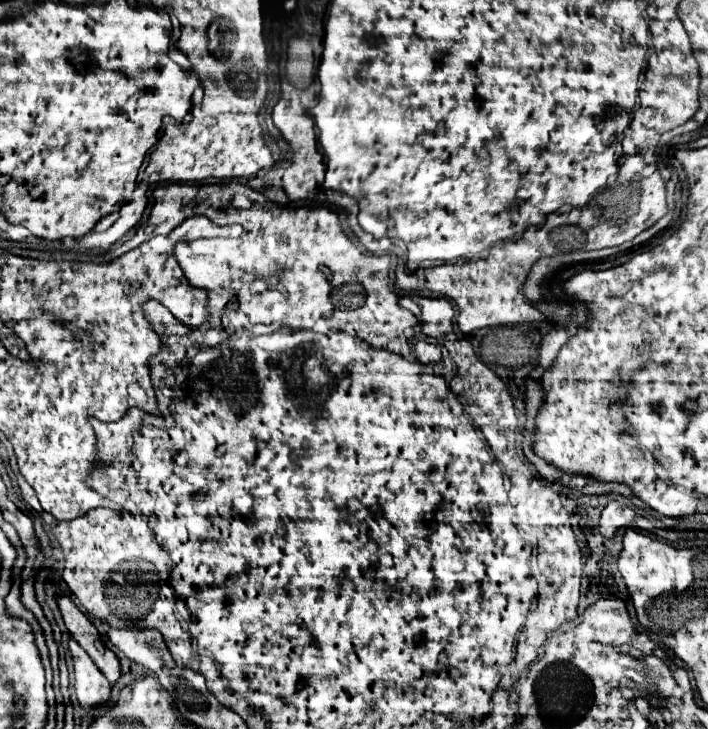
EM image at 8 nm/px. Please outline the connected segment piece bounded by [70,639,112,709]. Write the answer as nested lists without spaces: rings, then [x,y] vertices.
[[[72,639],[70,641],[70,653],[74,661],[74,689],[78,695],[78,701],[84,709],[96,709],[102,705],[108,705],[112,685],[108,679],[100,673],[100,669],[92,663],[88,653]]]

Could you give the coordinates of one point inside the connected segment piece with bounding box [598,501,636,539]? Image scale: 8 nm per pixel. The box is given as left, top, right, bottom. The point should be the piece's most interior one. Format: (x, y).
(613, 518)

